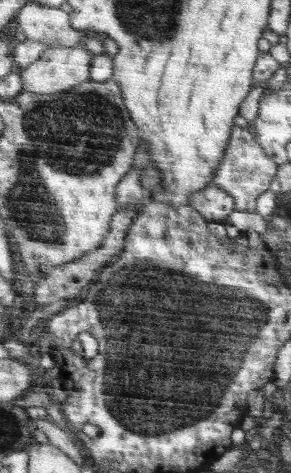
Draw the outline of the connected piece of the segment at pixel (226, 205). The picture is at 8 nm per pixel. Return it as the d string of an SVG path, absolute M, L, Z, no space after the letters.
M210 183L206 189L194 193L189 206L211 222L225 222L228 215L236 209L236 200L229 192Z

